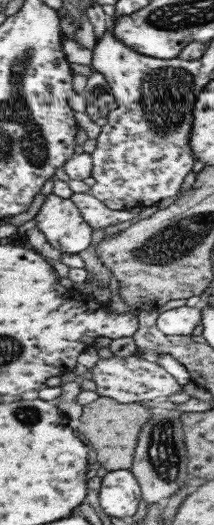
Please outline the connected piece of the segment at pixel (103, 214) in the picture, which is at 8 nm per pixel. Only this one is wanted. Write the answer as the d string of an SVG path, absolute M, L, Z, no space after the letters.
M88 191L72 193L69 199L77 207L85 223L91 226L91 230L104 229L110 224L117 224L124 220L132 222L137 215L136 211L106 207Z

